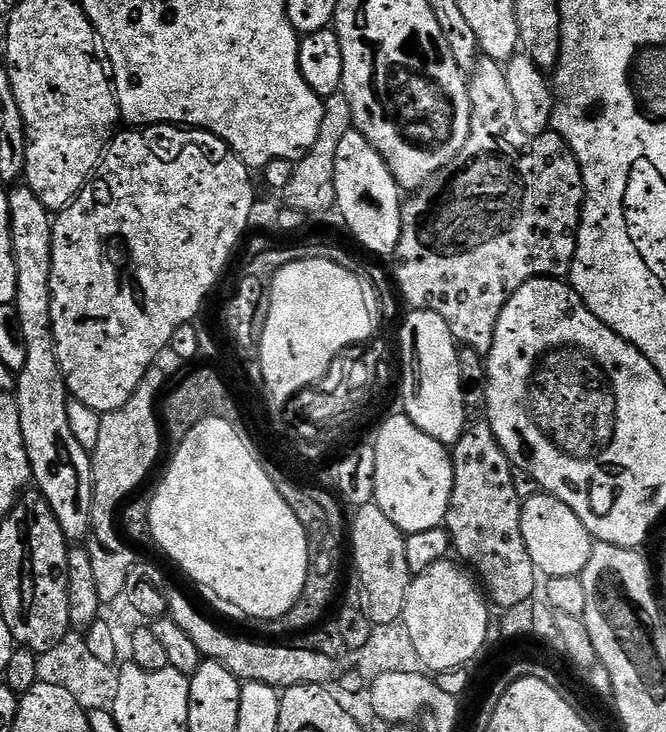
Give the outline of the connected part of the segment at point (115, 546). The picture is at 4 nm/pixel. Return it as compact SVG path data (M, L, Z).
M169 347L163 348L158 358L154 358L150 370L146 370L142 382L138 382L138 390L130 394L128 401L118 410L103 413L100 417L102 427L98 433L98 446L94 446L90 455L92 457L91 535L96 536L97 542L101 545L91 545L88 553L94 562L98 598L104 606L108 606L111 600L119 601L123 597L126 578L130 578L130 570L138 562L138 556L127 548L129 545L125 543L118 531L118 513L125 501L133 495L131 492L151 474L152 467L160 456L162 424L158 419L158 401L165 391L164 383L179 368L182 368L182 362L178 355L174 354Z

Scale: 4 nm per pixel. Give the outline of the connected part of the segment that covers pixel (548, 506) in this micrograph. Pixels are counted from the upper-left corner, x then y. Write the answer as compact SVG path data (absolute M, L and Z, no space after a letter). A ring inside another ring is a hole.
M537 494L534 498L523 501L520 509L522 522L522 538L526 542L526 550L530 550L530 558L534 562L537 573L545 577L580 576L586 562L590 562L592 536L582 526L578 514L570 510L558 498L547 494Z

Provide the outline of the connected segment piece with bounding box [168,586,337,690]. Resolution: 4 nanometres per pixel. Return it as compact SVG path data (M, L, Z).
M174 586L168 588L168 616L178 622L178 627L193 640L194 646L198 646L204 660L217 660L241 682L262 682L274 689L283 690L303 684L324 686L329 683L327 680L332 675L337 675L335 662L324 652L315 652L312 648L291 648L284 644L288 642L259 644L256 640L243 640L240 636L220 632L219 626L214 621L207 620Z

